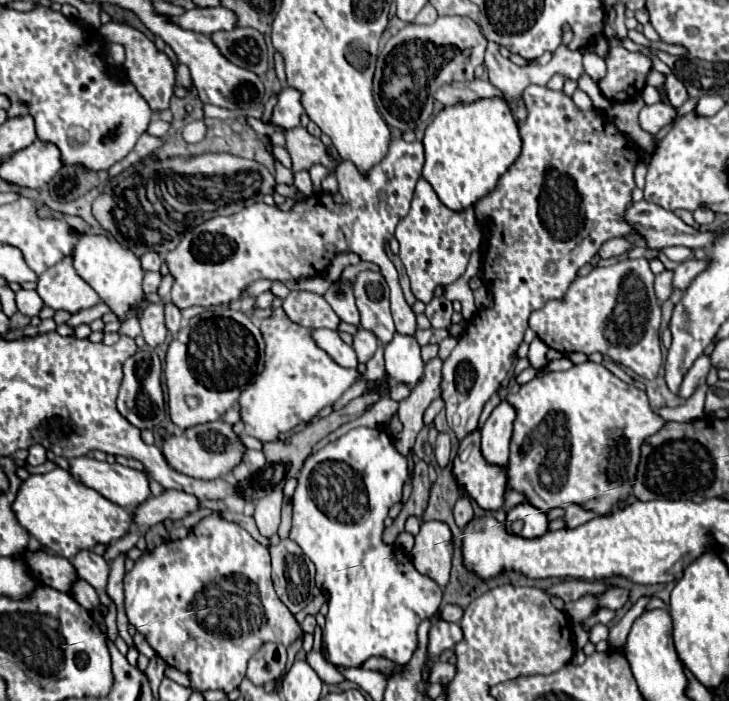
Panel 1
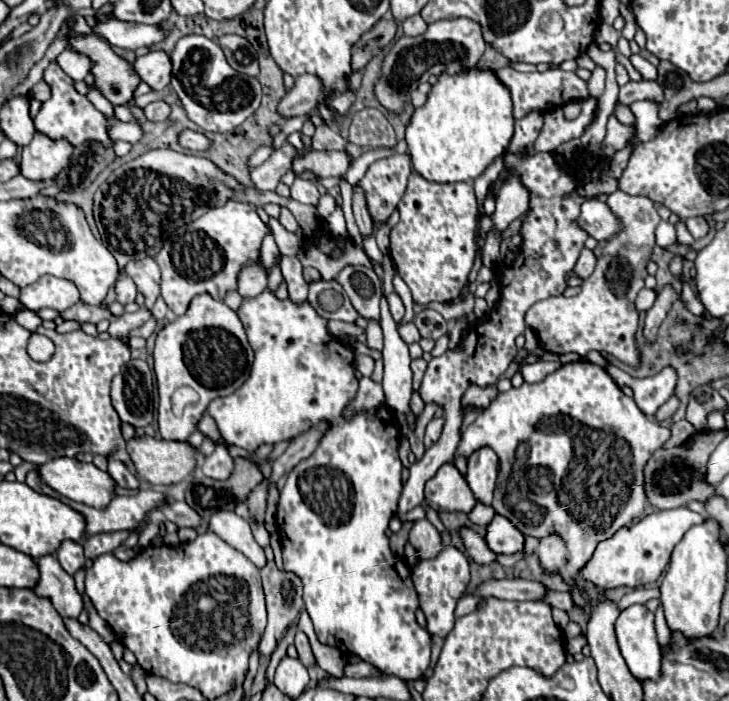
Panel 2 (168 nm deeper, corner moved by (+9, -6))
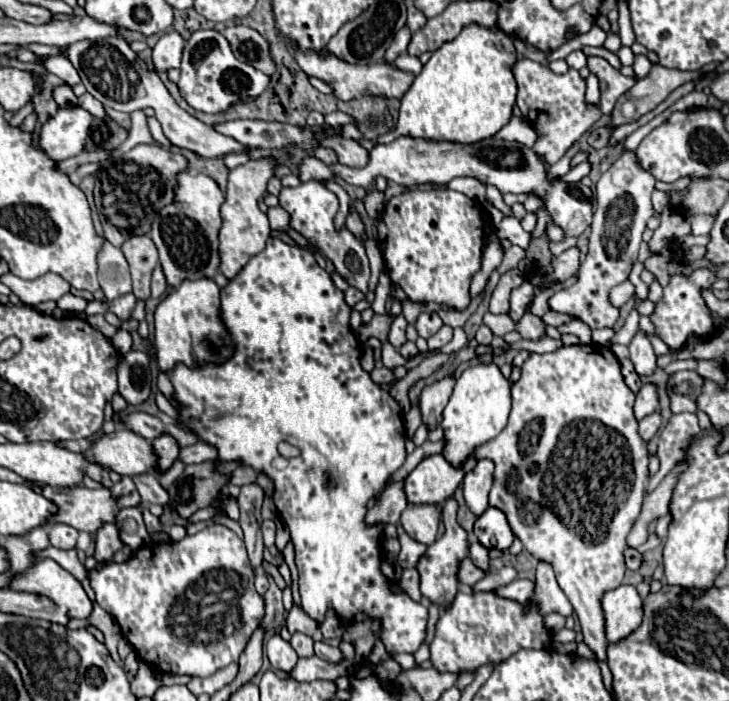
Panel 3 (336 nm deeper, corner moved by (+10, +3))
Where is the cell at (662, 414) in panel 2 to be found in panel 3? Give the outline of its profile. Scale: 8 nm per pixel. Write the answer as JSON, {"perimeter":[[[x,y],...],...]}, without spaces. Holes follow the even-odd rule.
{"perimeter":[[[654,411],[654,413],[646,415],[646,417],[640,421],[640,435],[648,441],[648,439],[658,431],[660,423],[662,423],[662,415],[660,415],[660,411]]]}

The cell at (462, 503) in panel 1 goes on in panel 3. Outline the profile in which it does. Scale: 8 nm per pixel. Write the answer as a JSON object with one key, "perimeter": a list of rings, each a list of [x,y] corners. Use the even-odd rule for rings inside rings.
{"perimeter":[[[478,541],[470,543],[470,559],[476,567],[482,567],[484,571],[488,571],[488,549],[482,543]]]}

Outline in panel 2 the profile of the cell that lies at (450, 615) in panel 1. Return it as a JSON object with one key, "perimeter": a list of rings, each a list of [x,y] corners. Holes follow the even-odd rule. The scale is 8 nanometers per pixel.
{"perimeter":[[[465,594],[465,596],[457,602],[455,616],[465,616],[465,614],[469,614],[469,612],[477,610],[479,602],[481,602],[481,598],[479,598],[479,596],[475,596],[475,594]]]}

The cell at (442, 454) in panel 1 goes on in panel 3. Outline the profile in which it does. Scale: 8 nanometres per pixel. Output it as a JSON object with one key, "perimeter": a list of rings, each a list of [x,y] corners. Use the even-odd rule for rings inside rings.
{"perimeter":[[[444,377],[442,381],[426,387],[420,395],[420,413],[422,423],[428,427],[428,431],[434,431],[442,423],[442,411],[450,399],[454,387],[454,377]]]}

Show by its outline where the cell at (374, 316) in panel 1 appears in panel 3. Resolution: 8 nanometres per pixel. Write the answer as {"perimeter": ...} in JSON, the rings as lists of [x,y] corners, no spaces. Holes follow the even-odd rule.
{"perimeter":[[[306,181],[298,187],[284,187],[280,193],[280,205],[290,213],[290,227],[300,231],[314,243],[322,255],[332,259],[336,271],[348,281],[348,285],[354,285],[364,295],[368,293],[368,281],[370,281],[370,263],[364,251],[364,245],[346,229],[340,233],[334,229],[334,217],[338,213],[338,197],[326,189],[320,181]]]}

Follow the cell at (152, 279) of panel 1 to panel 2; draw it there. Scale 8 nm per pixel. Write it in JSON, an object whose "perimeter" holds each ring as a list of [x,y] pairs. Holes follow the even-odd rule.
{"perimeter":[[[119,272],[117,280],[115,280],[115,294],[117,294],[117,302],[121,302],[121,304],[135,302],[137,288],[135,288],[135,282],[125,272]]]}

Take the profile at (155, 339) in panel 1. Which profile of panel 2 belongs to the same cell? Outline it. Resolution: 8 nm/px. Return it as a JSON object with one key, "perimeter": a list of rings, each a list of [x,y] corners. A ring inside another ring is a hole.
{"perimeter":[[[143,258],[143,260],[133,260],[127,264],[127,274],[133,278],[137,290],[145,296],[145,306],[151,308],[159,296],[159,266],[155,264],[153,258]]]}

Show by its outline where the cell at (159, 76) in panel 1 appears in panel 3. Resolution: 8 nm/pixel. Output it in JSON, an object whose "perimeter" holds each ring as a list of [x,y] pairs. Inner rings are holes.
{"perimeter":[[[176,31],[164,33],[152,49],[154,69],[158,73],[162,73],[162,71],[168,71],[172,67],[178,67],[180,57],[182,57],[182,49],[184,49],[184,39]]]}

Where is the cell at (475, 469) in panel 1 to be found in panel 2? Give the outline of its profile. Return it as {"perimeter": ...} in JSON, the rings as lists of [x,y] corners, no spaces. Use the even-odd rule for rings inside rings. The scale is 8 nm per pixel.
{"perimeter":[[[447,462],[425,484],[425,504],[437,512],[469,512],[475,506],[475,498],[459,470]]]}

